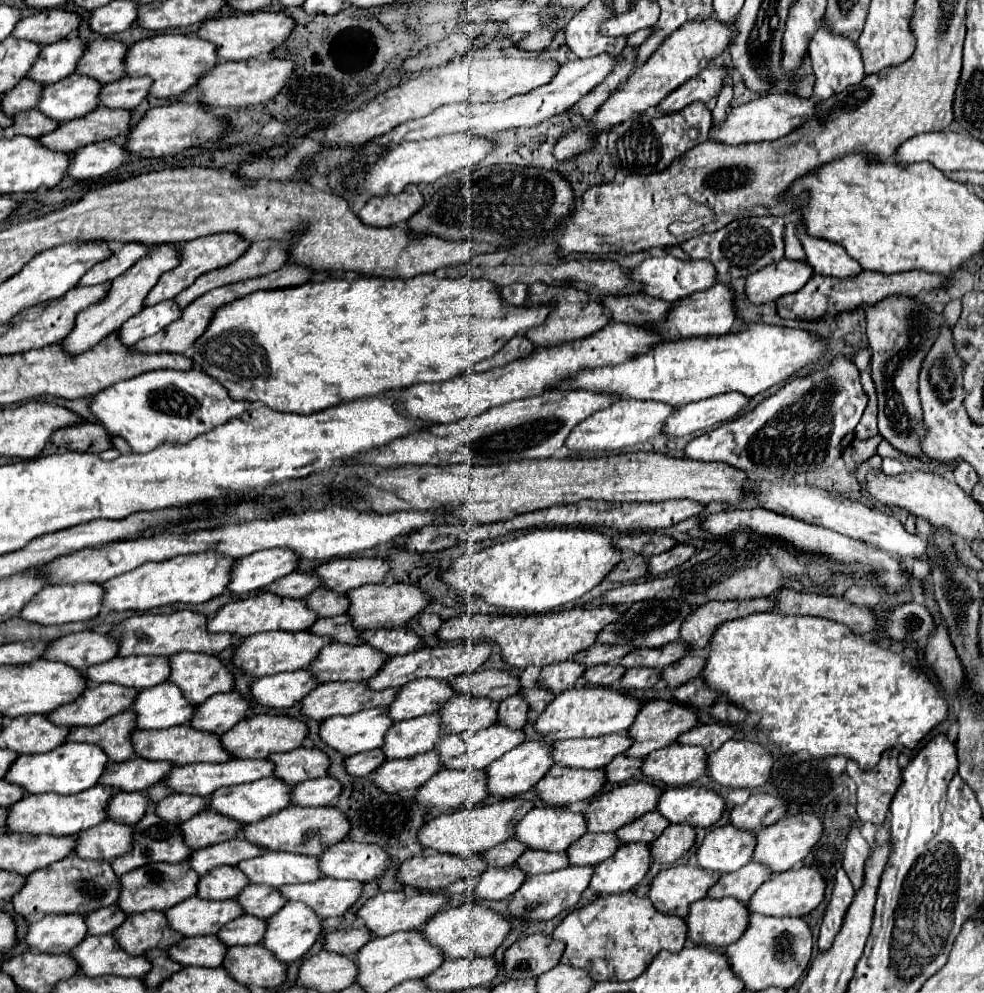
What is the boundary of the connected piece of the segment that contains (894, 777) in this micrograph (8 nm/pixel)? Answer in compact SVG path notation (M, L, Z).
M900 749L884 751L880 763L870 771L862 771L858 763L848 761L846 773L854 779L858 787L856 811L862 823L882 825L886 821L890 801L902 785L902 769L898 765L898 755Z

